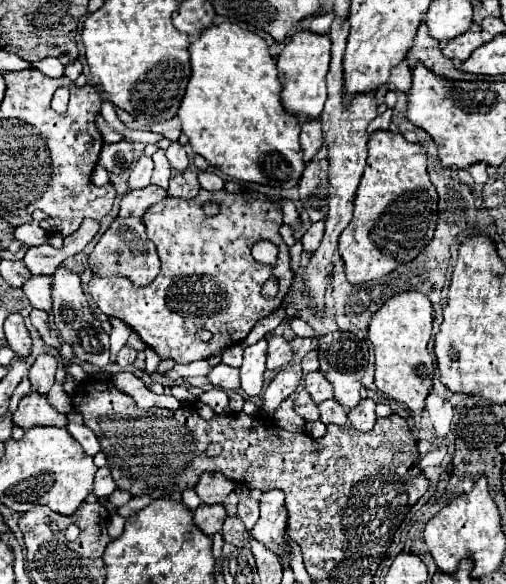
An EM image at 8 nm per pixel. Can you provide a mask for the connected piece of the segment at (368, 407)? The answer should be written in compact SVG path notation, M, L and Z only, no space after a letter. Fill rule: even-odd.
M364 398L356 408L352 408L348 412L348 418L350 418L350 424L356 428L356 430L362 430L362 432L368 432L370 428L374 428L374 422L376 422L376 402L370 400L370 398Z

